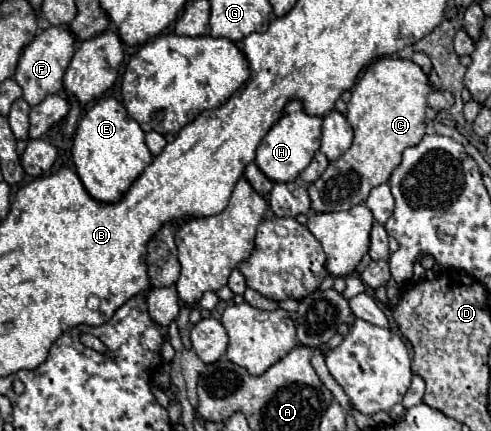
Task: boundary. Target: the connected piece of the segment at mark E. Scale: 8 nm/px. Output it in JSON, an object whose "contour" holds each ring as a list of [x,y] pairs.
{"contour":[[[102,98],[84,114],[74,134],[72,160],[84,188],[92,198],[100,202],[118,202],[124,196],[130,184],[152,162],[144,136],[146,134],[138,122],[128,116],[124,104],[116,98]]]}

